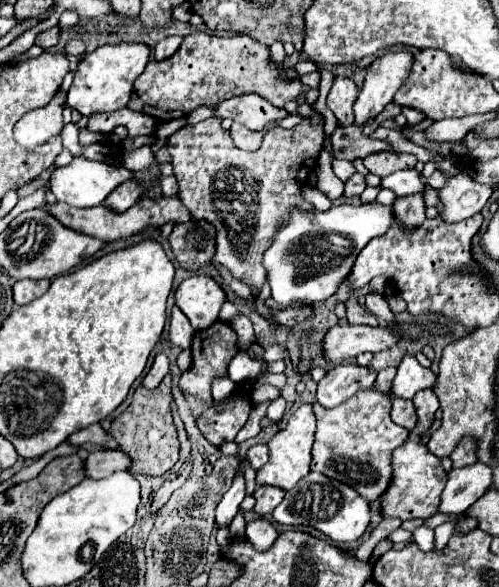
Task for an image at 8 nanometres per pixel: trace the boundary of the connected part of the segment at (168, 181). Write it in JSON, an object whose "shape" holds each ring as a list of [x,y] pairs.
{"shape":[[[161,176],[159,184],[162,188],[162,194],[167,197],[176,196],[179,186],[175,176]]]}

